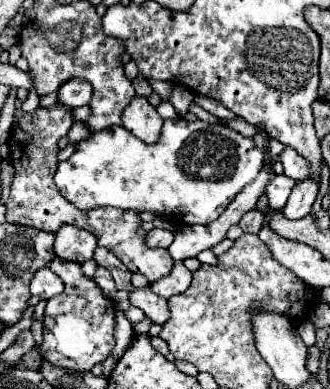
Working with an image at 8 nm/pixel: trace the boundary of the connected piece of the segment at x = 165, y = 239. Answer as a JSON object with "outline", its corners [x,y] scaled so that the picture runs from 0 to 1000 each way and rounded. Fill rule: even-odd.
{"outline":[[[461,589],[442,609],[442,625],[455,635],[515,635],[521,620],[527,620],[527,599],[509,589]]]}

